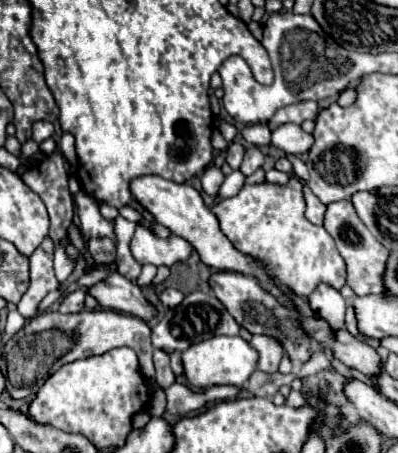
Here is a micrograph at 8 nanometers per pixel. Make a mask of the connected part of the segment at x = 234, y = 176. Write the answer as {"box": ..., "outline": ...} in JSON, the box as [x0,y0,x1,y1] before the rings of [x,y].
{"box":[215,170,245,202],"outline":[[[233,170],[233,172],[225,178],[225,182],[223,182],[223,186],[221,186],[221,190],[219,190],[219,194],[217,194],[215,202],[217,202],[217,200],[221,200],[221,198],[235,196],[235,194],[241,190],[241,186],[243,186],[243,184],[245,184],[245,176],[243,176],[243,172]]]}

